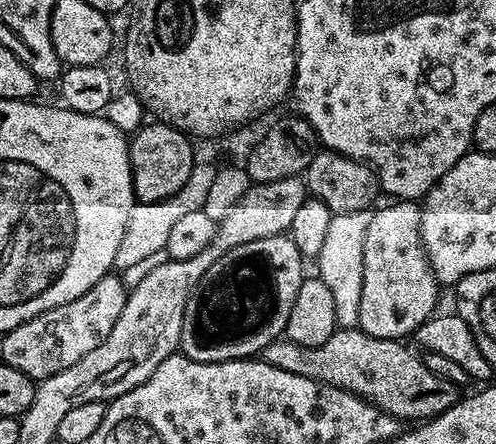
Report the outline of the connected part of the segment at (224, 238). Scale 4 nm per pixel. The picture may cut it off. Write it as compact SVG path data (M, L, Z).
M295 178L278 180L276 182L251 184L241 199L230 207L228 213L215 228L211 243L204 251L194 255L192 259L178 260L178 269L182 273L190 273L190 285L199 285L208 269L224 254L241 243L248 243L255 239L270 238L274 234L287 232L296 215L297 208L306 200L306 191L301 182Z

